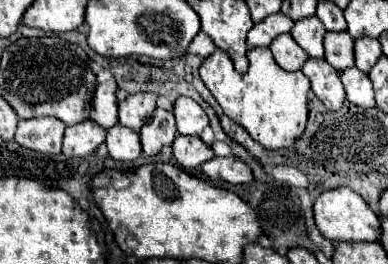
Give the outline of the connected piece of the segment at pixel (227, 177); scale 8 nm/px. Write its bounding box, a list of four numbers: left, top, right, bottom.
[203,156,253,184]

